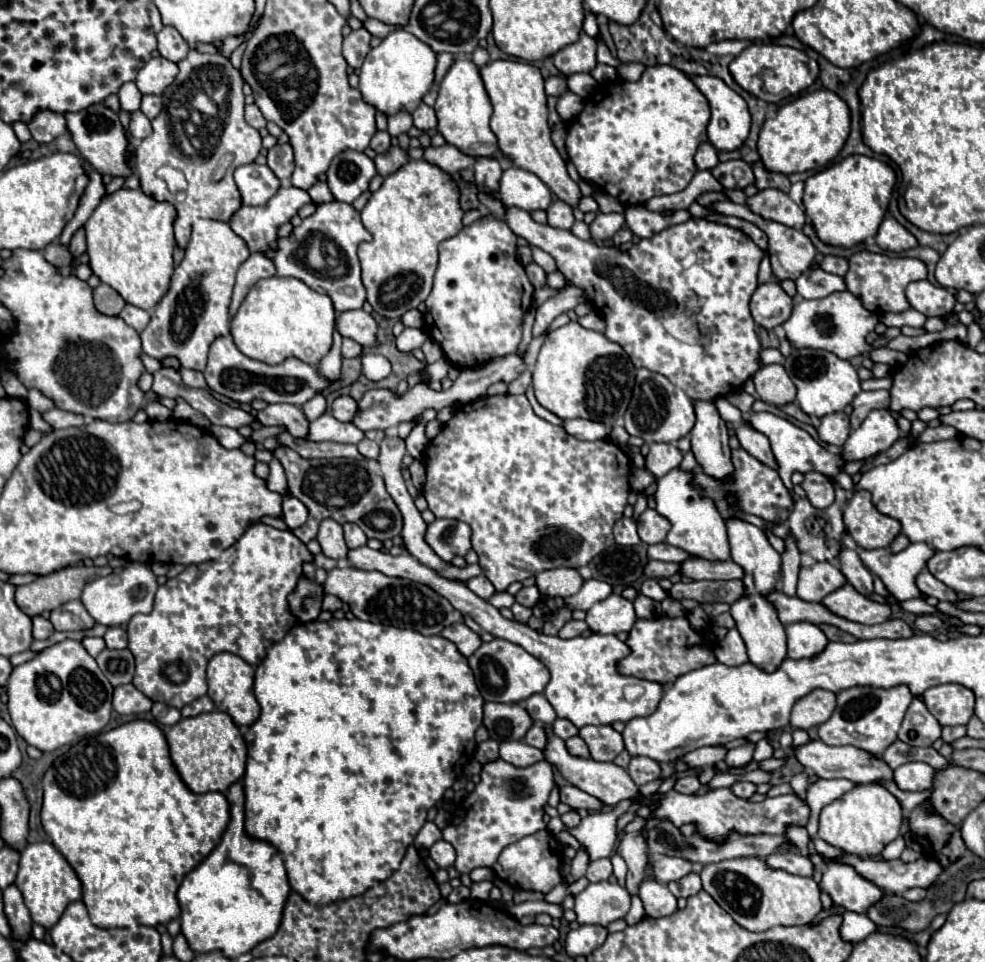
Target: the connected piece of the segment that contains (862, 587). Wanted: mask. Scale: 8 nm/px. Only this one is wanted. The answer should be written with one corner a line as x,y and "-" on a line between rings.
841,546
837,560
839,560
841,572
845,574
847,582
855,586
855,590
859,590
859,592
865,594
865,596
873,594
873,576
871,576
871,572
863,566
863,562
861,562
861,558
859,558
859,554
857,554
855,550

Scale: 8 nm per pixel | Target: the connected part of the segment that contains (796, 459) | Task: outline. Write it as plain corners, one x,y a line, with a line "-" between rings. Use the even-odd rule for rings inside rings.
759,412
759,414
753,414
749,418
751,426
755,426
755,430
763,432
769,442
771,442
771,450
775,454
775,460
777,460
777,466
779,466
779,476
781,480
785,482
786,488
789,490
791,497
794,496
793,484
791,482
791,474
793,472
801,472
801,474
807,474
807,472
821,472
825,474
827,478
835,478
839,472
843,472
843,466
845,466
845,460
841,454
833,454
829,450
825,450
817,440
811,438
811,434
807,434
803,428
795,426
793,422
781,418
781,416
775,416
775,414
769,414
769,412

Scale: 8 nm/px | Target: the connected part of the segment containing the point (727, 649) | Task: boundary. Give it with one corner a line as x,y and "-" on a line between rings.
733,628
729,630
729,634
715,646
713,650
715,658
727,666
739,666
739,662
747,662
749,656
747,656
747,648
745,648
745,642
741,638
741,634

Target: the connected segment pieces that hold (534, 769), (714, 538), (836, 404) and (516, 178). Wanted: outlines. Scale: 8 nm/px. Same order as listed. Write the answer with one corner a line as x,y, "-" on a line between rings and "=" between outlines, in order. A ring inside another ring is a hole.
501,758
487,762
481,770
481,782
461,802
451,822
443,828
443,840
447,840
457,852
457,872
469,874
479,866
491,868
505,846
543,830
543,808
549,800
553,784
553,766
547,760
527,768
513,766
=
681,468
671,470
663,478
657,478
657,510
671,522
671,530
667,534
667,542
685,550
689,556
701,560
729,560
729,540
723,516
717,512
713,500
705,498
701,490
691,484
691,472
683,472
=
791,350
791,356
783,360
783,366
797,386
797,398
795,402
799,408
809,416
827,416
833,412
841,412
847,404
853,402
853,398
861,392
861,380
857,376
857,370
851,366
851,362
835,358
835,354
827,350
=
511,166
503,172
499,198
505,206
521,208
525,212
547,210
551,204
551,190
531,172

